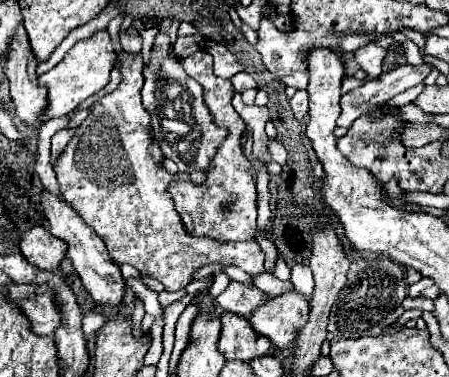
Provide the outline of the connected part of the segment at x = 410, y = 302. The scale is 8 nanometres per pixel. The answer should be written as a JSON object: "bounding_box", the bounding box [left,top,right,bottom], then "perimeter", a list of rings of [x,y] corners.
{"bounding_box":[403,297,433,311],"perimeter":[[[407,297],[403,303],[403,309],[421,309],[421,311],[433,311],[433,301],[427,297]]]}

